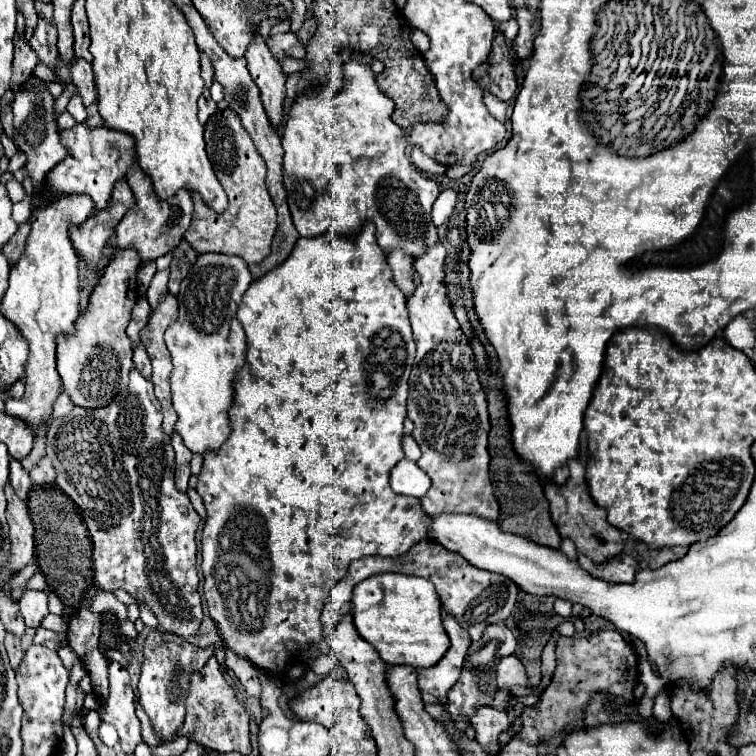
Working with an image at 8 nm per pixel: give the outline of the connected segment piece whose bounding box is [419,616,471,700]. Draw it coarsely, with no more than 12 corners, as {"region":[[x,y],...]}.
{"region":[[445,616],[451,648],[419,670],[419,688],[443,700],[461,676],[471,644],[465,628]]}

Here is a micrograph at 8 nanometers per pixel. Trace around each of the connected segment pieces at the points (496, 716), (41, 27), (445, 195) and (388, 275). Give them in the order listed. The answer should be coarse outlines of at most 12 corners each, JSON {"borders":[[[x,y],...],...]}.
{"borders":[[[481,706],[467,724],[483,750],[499,748],[507,712]],[[39,16],[31,48],[57,66],[57,28]],[[443,190],[433,204],[431,220],[441,226],[457,202],[455,190]],[[299,238],[237,310],[203,596],[285,678],[395,494],[415,358],[375,240]]]}

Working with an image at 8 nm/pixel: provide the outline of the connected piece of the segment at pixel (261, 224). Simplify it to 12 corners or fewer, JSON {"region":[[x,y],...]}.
{"region":[[233,110],[205,142],[227,192],[213,212],[197,192],[185,240],[199,252],[261,262],[277,230],[267,166]]}

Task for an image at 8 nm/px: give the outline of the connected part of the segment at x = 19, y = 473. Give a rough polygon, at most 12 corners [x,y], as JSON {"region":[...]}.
{"region":[[11,458],[9,482],[21,500],[31,490],[29,474]]}

